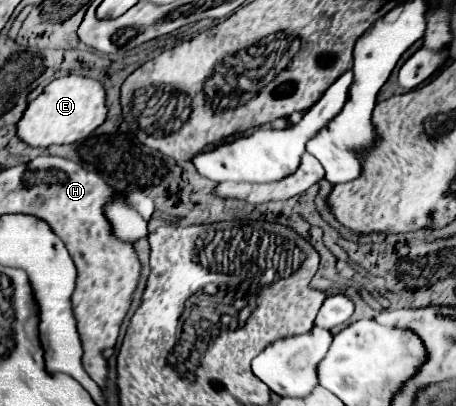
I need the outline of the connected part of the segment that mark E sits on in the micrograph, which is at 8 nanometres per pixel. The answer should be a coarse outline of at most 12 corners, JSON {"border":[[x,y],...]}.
{"border":[[66,75],[30,101],[32,147],[86,139],[108,115],[98,79]]}

